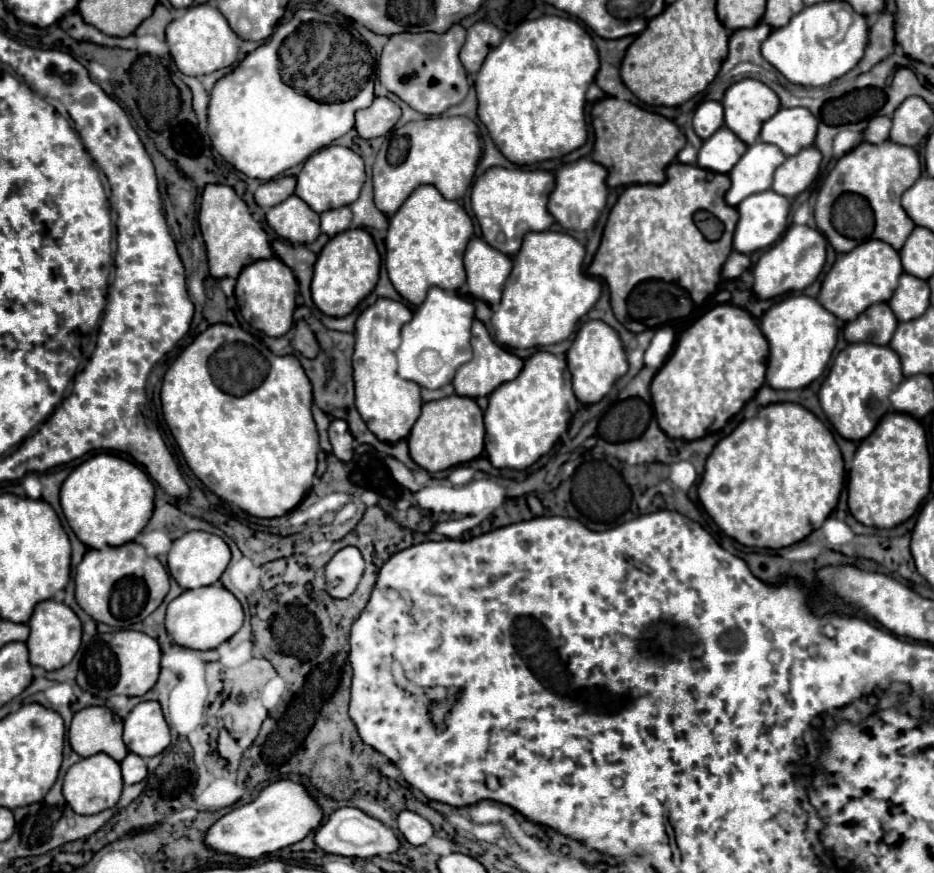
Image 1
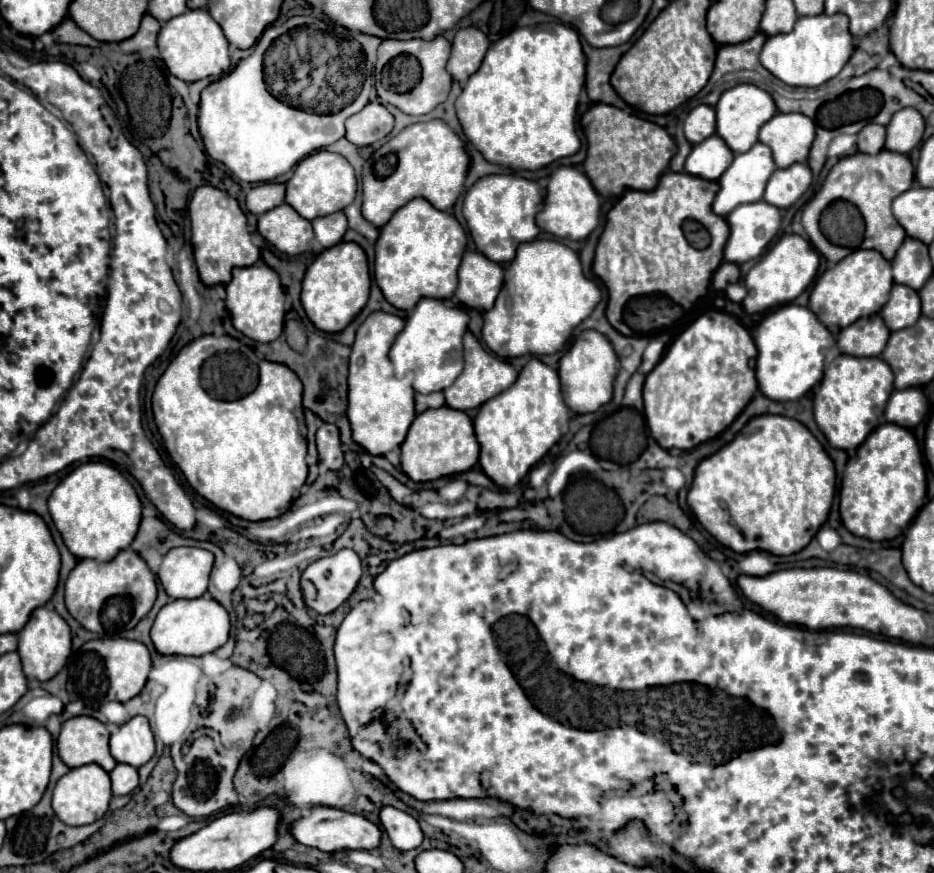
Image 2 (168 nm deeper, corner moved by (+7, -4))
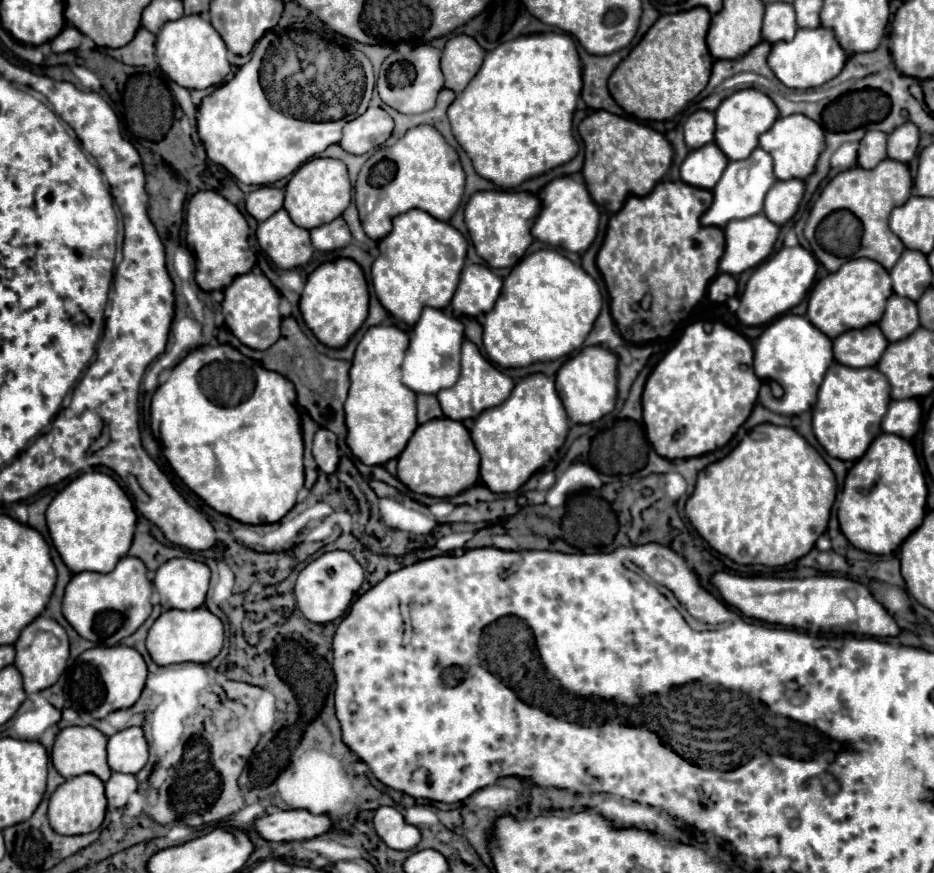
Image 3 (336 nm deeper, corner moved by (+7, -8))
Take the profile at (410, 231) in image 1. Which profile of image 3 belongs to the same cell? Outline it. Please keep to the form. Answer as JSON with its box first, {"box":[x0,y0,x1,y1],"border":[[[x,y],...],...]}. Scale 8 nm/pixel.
{"box":[372,210,466,324],"border":[[[408,210],[396,216],[392,232],[380,240],[380,256],[372,264],[372,284],[382,306],[406,324],[416,324],[424,306],[450,304],[460,270],[466,260],[466,238],[450,224],[432,218],[424,210]]]}

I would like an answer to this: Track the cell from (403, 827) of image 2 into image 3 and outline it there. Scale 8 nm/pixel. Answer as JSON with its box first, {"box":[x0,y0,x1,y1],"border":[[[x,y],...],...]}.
{"box":[374,806,420,850],"border":[[[380,806],[376,810],[374,828],[392,850],[414,850],[420,842],[420,830],[408,824],[404,816],[390,806]]]}

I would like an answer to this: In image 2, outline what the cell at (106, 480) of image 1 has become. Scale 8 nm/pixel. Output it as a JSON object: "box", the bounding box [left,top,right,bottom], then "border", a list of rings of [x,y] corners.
{"box":[48,462,142,562],"border":[[[86,462],[72,470],[66,480],[54,488],[48,498],[48,510],[74,558],[108,562],[132,544],[138,532],[142,504],[132,484],[116,468],[104,462]]]}

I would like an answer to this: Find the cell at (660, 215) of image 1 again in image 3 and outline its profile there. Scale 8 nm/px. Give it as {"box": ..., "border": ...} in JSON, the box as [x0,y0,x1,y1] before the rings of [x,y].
{"box":[596,180,724,346],"border":[[[666,180],[656,184],[656,188],[646,196],[630,196],[622,210],[610,218],[596,264],[610,294],[612,318],[628,344],[640,346],[648,332],[672,334],[674,328],[688,318],[692,308],[704,298],[710,280],[718,274],[718,262],[724,252],[724,232],[720,228],[700,224],[700,216],[710,204],[710,190]]]}

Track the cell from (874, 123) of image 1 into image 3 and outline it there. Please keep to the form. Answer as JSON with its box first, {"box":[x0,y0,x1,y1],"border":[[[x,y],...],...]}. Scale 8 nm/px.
{"box":[858,130,888,168],"border":[[[880,130],[866,132],[864,140],[860,140],[858,166],[874,168],[880,160],[884,160],[886,158],[886,140],[888,140],[888,136]]]}

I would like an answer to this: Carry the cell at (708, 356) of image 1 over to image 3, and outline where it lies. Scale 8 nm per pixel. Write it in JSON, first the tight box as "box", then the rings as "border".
{"box":[642,322,760,458],"border":[[[706,322],[690,324],[680,342],[658,362],[646,380],[642,394],[642,420],[646,426],[646,436],[654,450],[668,458],[694,458],[724,446],[736,430],[750,416],[758,398],[760,380],[752,370],[752,346],[738,332],[716,322],[708,332]]]}

